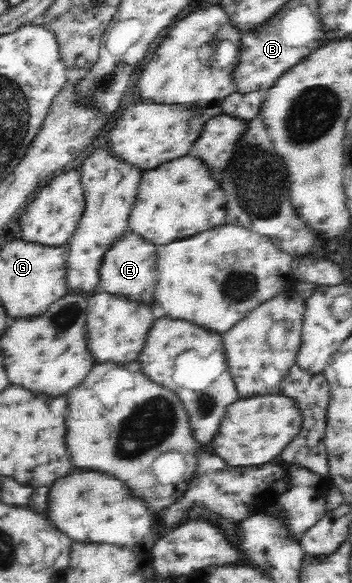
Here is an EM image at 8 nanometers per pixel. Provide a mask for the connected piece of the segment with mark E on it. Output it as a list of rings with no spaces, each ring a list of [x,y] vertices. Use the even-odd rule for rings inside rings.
[[[124,231],[122,236],[106,251],[99,270],[97,289],[130,297],[134,301],[150,304],[158,281],[156,270],[157,246],[153,241],[142,238],[139,233]]]

